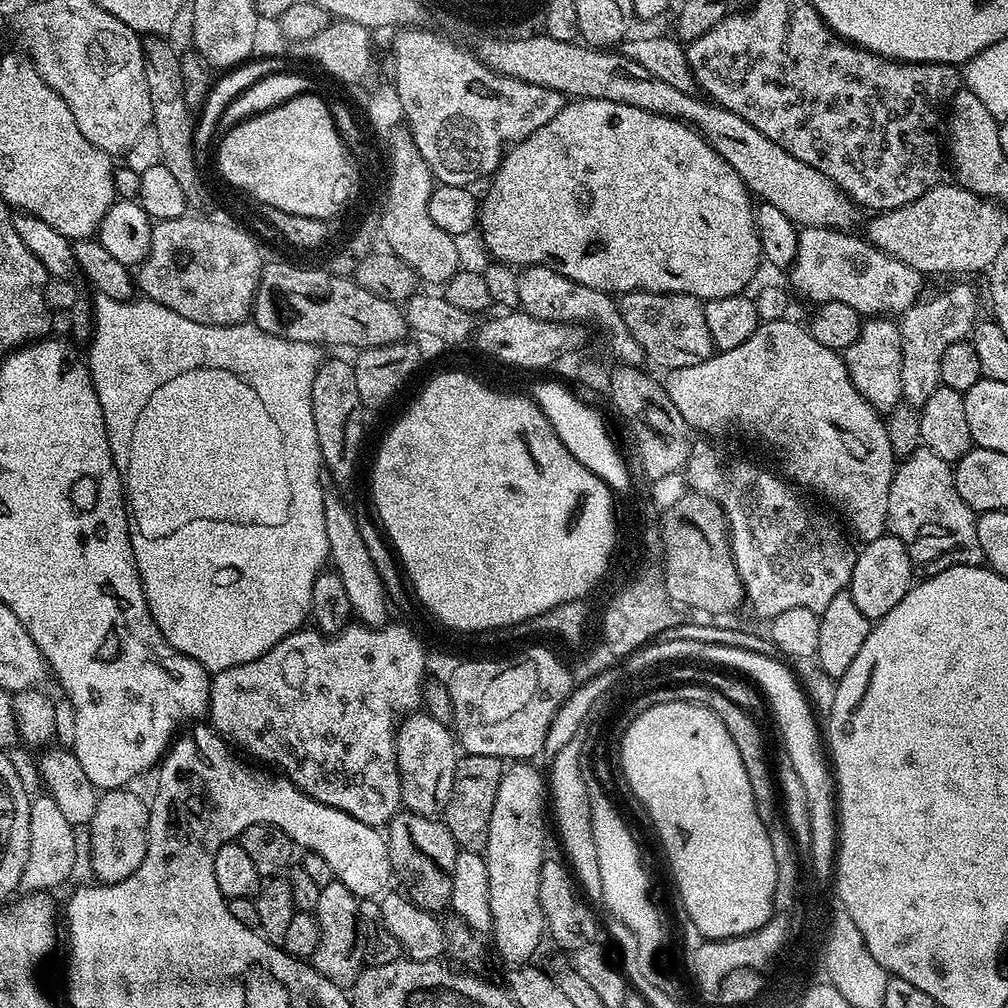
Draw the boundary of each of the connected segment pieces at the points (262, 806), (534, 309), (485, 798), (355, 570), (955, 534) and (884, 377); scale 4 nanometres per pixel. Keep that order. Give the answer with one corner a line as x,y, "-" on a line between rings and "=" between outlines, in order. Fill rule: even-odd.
208,726
195,728
191,729
193,732
189,736
181,735
173,739
168,751
164,753
164,759
158,765
160,777
156,780
156,797
150,800
148,826
198,824
198,838
214,838
214,848
220,848
224,844
233,843
250,826
273,824
288,835
297,849
302,848
301,850
321,855
330,864
335,879
340,880
358,898
379,897
389,887
388,879
392,876
391,854
393,853
390,851
385,833
383,836
380,833
383,831
379,827
358,822
358,818
342,810
319,804
317,800
305,796
300,789
294,787
283,774
265,770
263,767
251,768
250,765
243,764
238,757
232,756
233,749
229,747
223,736
=
541,264
525,267
519,273
519,278
519,307
523,312
546,322
558,322
559,324
583,322
593,329
594,327
601,328
608,335
608,344
612,347
613,354
620,359
621,365
640,366
645,363
644,351
638,346
638,342
634,342
630,330
626,330
626,322
622,322
620,305
609,293
594,290
590,286
582,286
582,282
574,282
558,274
555,268
547,268
=
465,755
457,759
454,790
450,802
444,807
442,819
463,851
483,853
488,841
490,814
494,814
494,798
498,798
498,786
505,771
505,765
498,756
=
330,494
324,500
324,513
329,559
344,583
351,613
359,623
364,623
368,627
383,627
389,619
388,612
390,613
387,592
377,567
370,557
370,550
367,549
366,542
358,531
353,509
350,506
348,508
338,497
=
921,446
897,463
890,482
886,528
908,548
913,569
924,568
923,575
930,577
959,564
983,565
976,518
977,513
958,494
953,465
938,458
934,450
=
868,318
860,325
858,338
844,349
844,364
854,386
881,414
891,413
901,403
902,390
902,334
899,323
892,318

